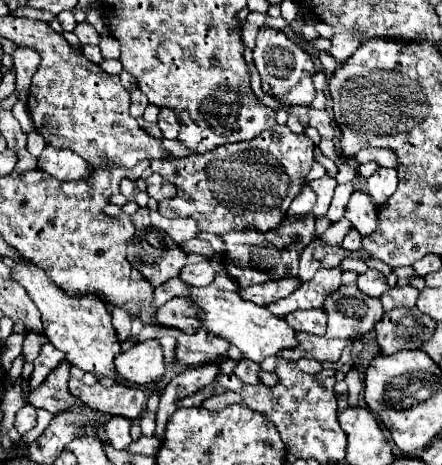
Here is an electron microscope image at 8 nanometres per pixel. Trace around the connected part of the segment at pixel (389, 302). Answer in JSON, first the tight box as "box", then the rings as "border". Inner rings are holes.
{"box":[380,285,419,313],"border":[[[411,285],[405,287],[395,286],[393,289],[384,293],[384,297],[380,297],[384,313],[390,313],[396,307],[414,307],[419,297],[419,291]]]}

